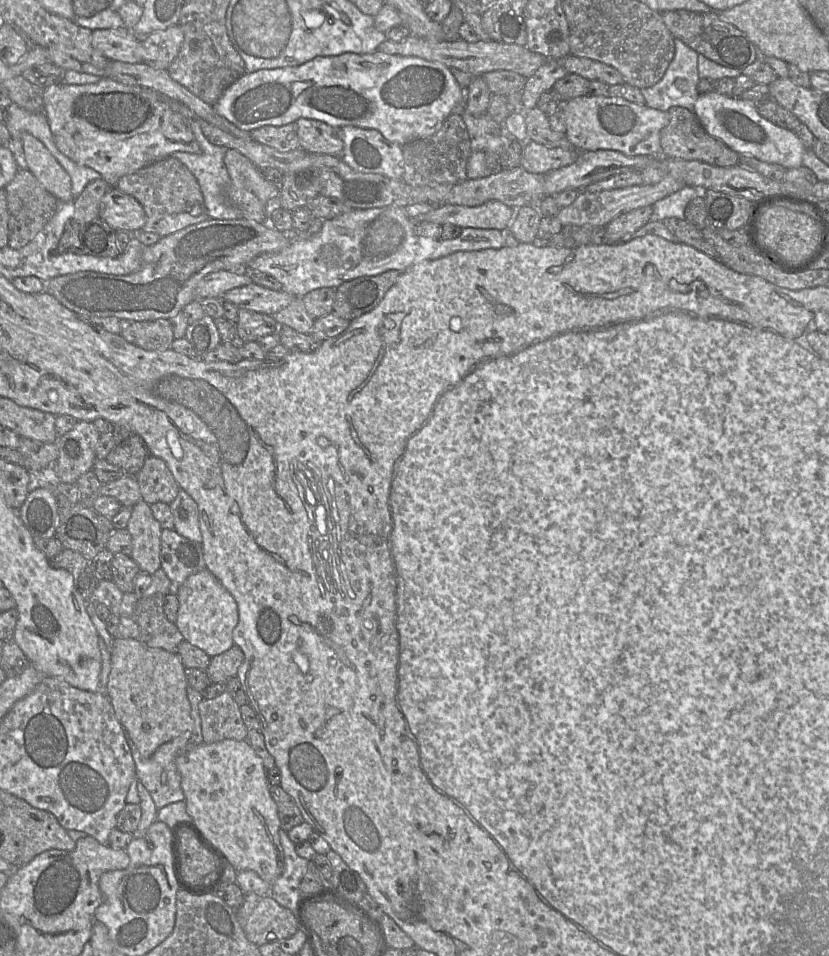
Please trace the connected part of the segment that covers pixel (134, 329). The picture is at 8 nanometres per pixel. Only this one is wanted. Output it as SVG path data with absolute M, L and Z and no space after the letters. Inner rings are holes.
M169 319L154 321L120 320L121 336L129 343L147 351L165 351L174 341Z

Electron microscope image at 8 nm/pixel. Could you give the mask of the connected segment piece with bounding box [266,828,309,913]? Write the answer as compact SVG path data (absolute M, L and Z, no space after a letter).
M280 828L279 837L284 852L284 870L278 879L271 885L270 895L281 906L294 913L297 901L301 896L299 885L306 873L309 861L298 856L295 843L292 842L286 831Z

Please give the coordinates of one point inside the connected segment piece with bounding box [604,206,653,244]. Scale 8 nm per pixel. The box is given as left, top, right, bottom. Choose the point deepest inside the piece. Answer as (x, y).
(620, 229)

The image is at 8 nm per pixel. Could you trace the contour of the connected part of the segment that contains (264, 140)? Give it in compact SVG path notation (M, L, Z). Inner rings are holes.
M296 123L275 127L272 125L257 128L251 138L280 152L291 152L299 148Z

